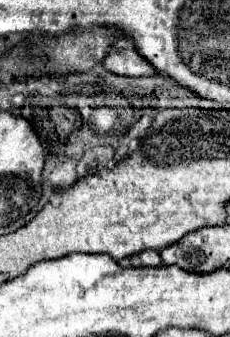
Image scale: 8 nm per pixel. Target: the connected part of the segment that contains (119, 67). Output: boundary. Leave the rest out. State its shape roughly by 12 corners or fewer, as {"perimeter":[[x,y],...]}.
{"perimeter":[[114,38],[102,66],[118,76],[152,76],[156,70],[128,38]]}

